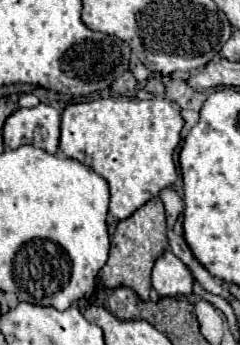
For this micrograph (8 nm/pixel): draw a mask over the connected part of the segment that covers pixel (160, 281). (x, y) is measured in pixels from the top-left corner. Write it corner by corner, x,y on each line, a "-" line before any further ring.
166,249
154,263
152,271
152,287
162,297
176,297
176,295
190,295
194,287
194,277
188,267

